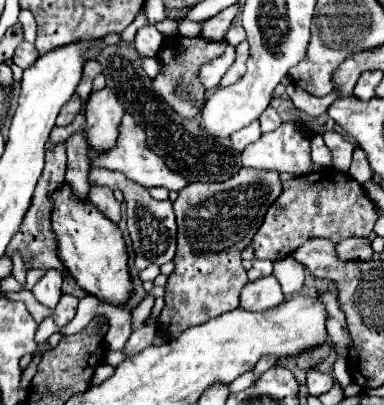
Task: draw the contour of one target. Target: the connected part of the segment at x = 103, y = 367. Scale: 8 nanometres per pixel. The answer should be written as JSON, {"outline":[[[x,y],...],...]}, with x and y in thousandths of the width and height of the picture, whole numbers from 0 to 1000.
{"outline":[[[263,896],[247,914],[234,953],[258,951],[279,938],[279,933],[284,933],[294,923],[297,914],[299,911],[284,899]]]}

